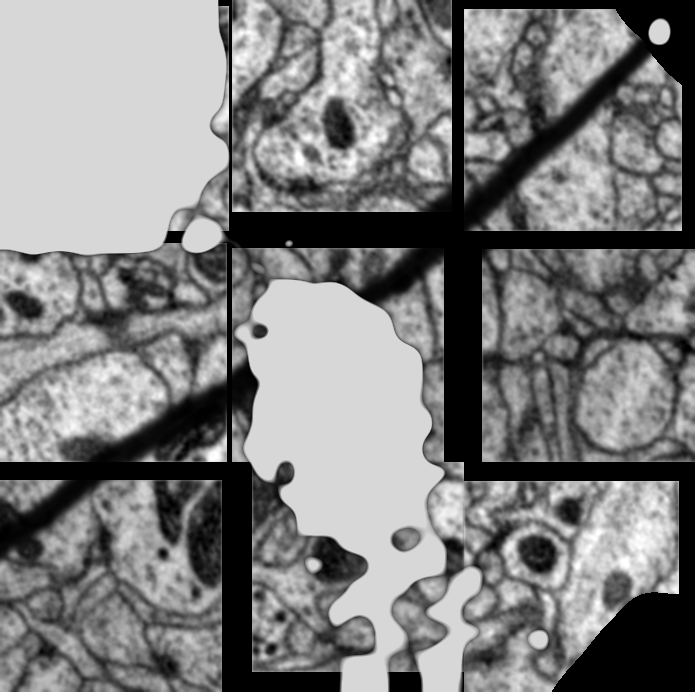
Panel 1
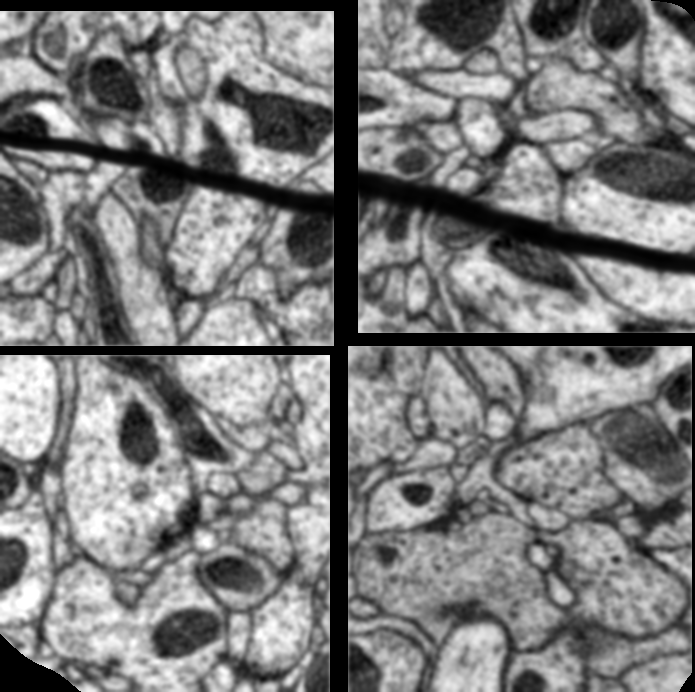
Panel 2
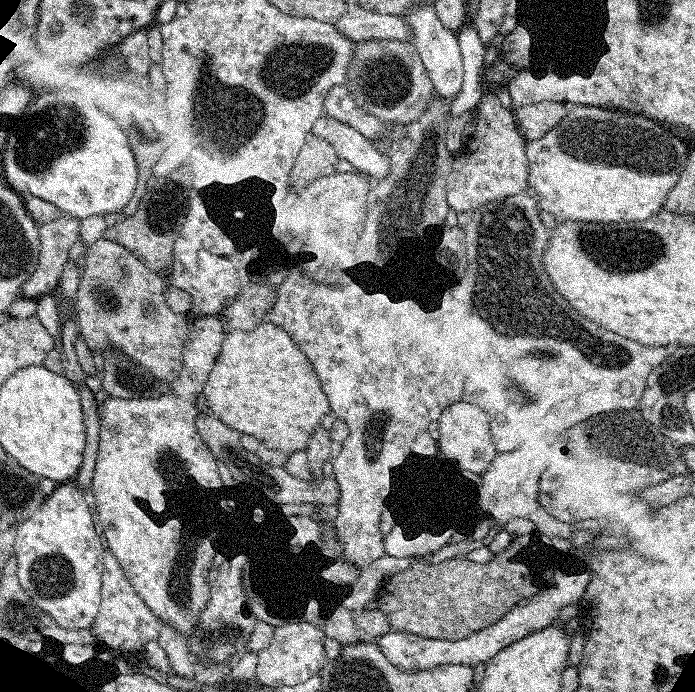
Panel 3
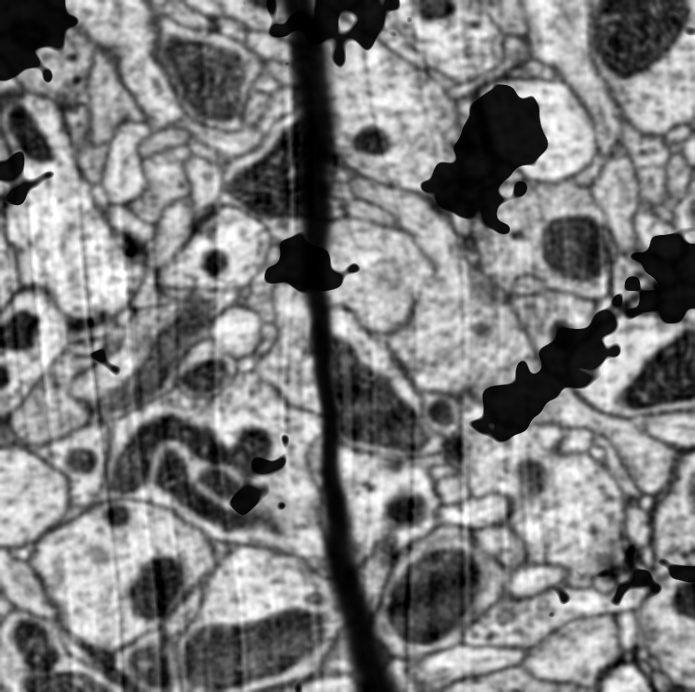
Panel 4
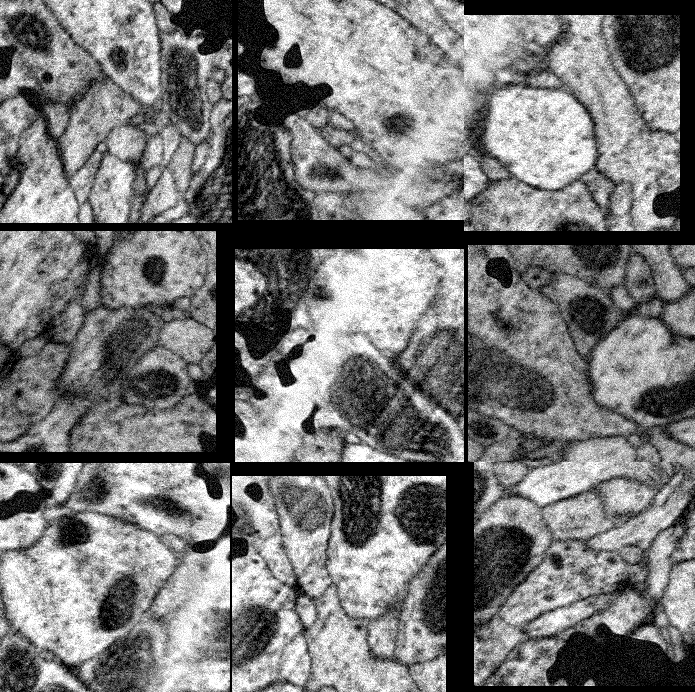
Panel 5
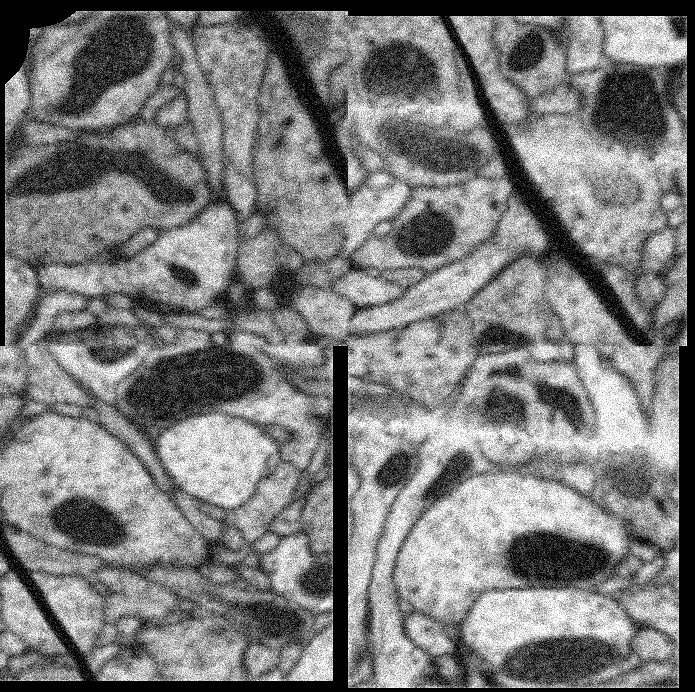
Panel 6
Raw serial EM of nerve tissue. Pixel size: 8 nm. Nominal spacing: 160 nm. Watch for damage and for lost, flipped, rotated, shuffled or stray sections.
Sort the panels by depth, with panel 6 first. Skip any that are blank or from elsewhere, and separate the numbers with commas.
6, 2, 3, 4, 5, 1

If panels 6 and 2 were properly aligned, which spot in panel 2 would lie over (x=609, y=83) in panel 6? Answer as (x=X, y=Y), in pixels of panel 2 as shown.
(x=109, y=140)

